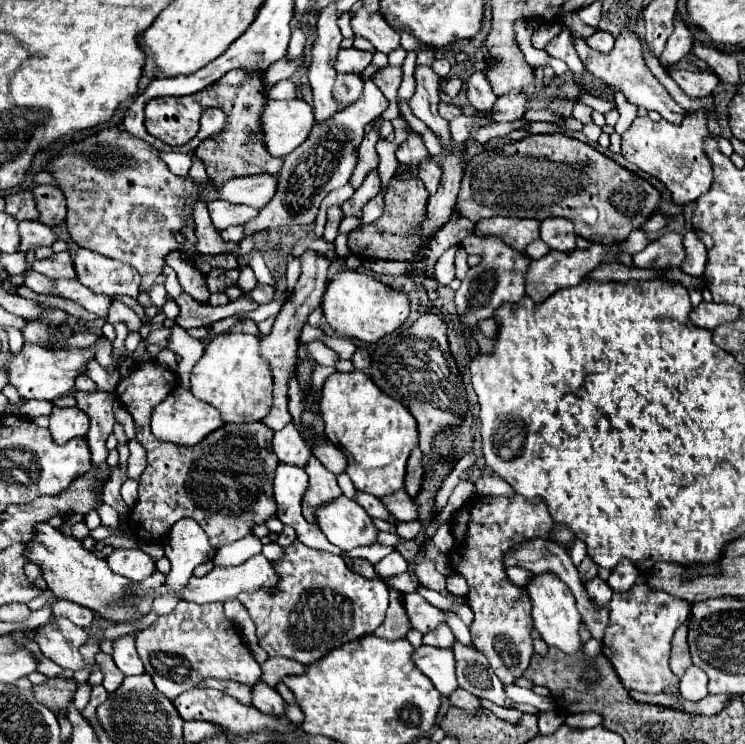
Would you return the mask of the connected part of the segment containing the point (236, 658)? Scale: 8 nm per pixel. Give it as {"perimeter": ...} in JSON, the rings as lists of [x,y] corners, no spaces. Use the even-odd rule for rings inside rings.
{"perimeter":[[[180,600],[176,610],[160,616],[146,630],[136,632],[136,648],[144,662],[146,674],[152,676],[156,688],[170,700],[186,690],[196,688],[208,678],[234,680],[254,686],[262,674],[260,664],[242,644],[236,626],[224,616],[220,602],[196,604]]]}

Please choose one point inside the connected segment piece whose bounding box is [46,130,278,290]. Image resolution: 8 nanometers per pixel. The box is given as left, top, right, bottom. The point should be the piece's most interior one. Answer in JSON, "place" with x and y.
{"place":[123,201]}

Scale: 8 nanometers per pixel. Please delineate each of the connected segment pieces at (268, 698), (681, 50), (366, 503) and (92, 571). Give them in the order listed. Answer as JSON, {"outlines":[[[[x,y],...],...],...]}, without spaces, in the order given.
{"outlines":[[[[262,680],[254,688],[256,688],[254,698],[252,698],[254,708],[258,708],[260,712],[270,714],[270,716],[286,716],[286,702],[274,688],[264,684]]],[[[676,18],[676,28],[674,28],[672,36],[668,38],[668,44],[666,44],[664,52],[660,54],[660,64],[662,66],[676,64],[682,56],[686,56],[690,52],[690,48],[692,48],[692,34],[684,26],[684,22],[680,22]]],[[[358,492],[356,494],[356,502],[360,506],[364,506],[364,510],[372,516],[372,518],[380,518],[380,520],[388,520],[392,524],[396,524],[398,520],[388,512],[388,508],[384,506],[384,502],[378,498],[378,496],[368,496],[364,492]]],[[[40,524],[36,528],[36,540],[28,542],[28,560],[42,566],[42,576],[48,582],[48,588],[54,596],[66,598],[70,602],[76,602],[80,606],[86,606],[106,620],[114,624],[132,624],[138,622],[138,606],[134,602],[132,594],[132,580],[114,574],[104,558],[98,558],[90,550],[82,548],[82,542],[76,538],[64,536],[60,530],[52,528],[50,524]]]]}

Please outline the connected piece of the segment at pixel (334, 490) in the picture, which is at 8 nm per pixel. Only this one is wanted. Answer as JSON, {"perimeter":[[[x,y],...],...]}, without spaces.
{"perimeter":[[[314,456],[308,460],[306,464],[306,472],[310,476],[310,484],[308,484],[308,490],[304,494],[304,518],[312,524],[312,526],[318,526],[316,524],[316,510],[320,506],[324,506],[326,502],[338,498],[342,494],[338,482],[336,482],[336,476],[332,476],[332,472],[328,472],[320,460],[316,460]]]}

